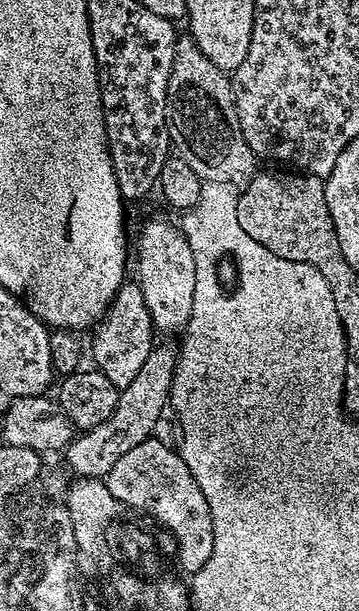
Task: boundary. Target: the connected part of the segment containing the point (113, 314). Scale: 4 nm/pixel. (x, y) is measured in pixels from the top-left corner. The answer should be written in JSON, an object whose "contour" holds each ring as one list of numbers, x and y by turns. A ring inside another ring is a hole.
{"contour":[[125,280,121,288,113,296,113,300,102,318,94,327,95,335,89,340,89,358,93,361,94,369,102,372,118,390,124,390,126,386,137,377,137,372,141,368,143,358,153,348,151,334,153,327,151,317,145,308,145,300,139,291,139,284,134,280],[135,354,139,354,135,358]]}

